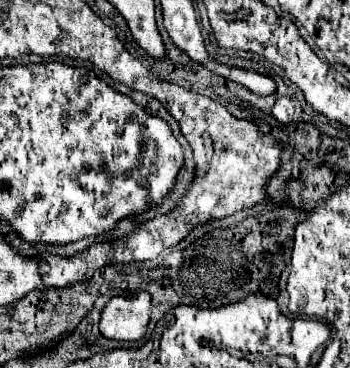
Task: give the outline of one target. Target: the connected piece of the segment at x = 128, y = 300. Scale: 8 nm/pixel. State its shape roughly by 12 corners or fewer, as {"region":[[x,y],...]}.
{"region":[[117,295],[99,329],[107,339],[137,341],[147,331],[151,295]]}

